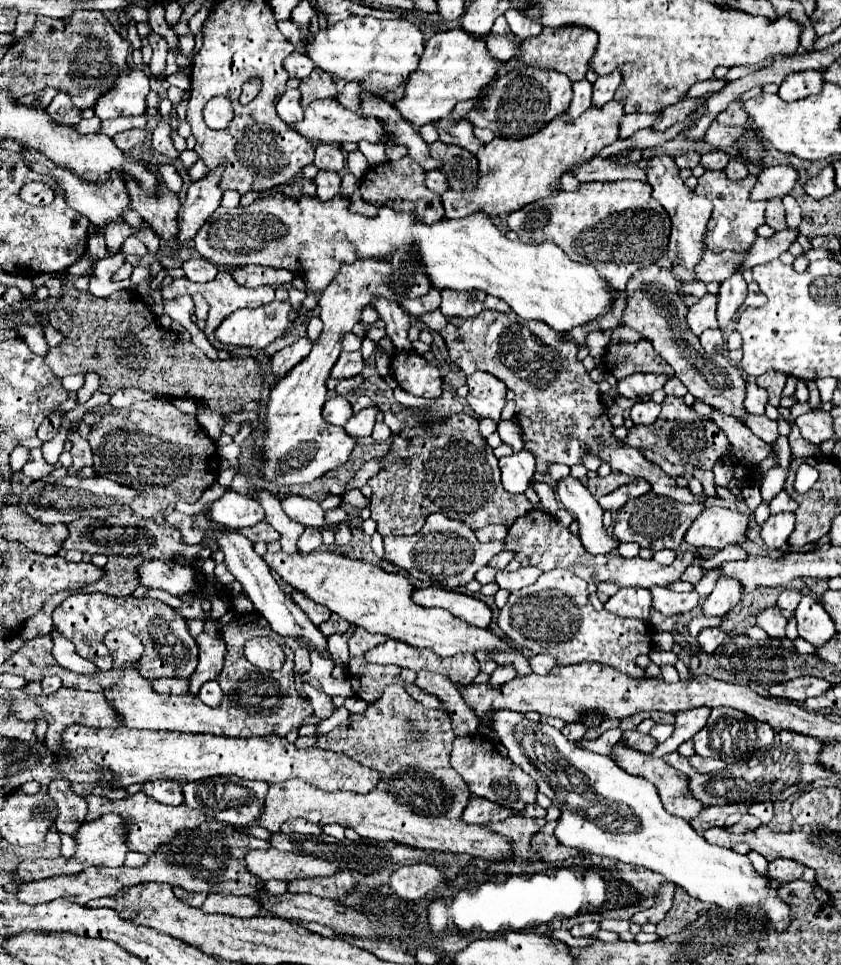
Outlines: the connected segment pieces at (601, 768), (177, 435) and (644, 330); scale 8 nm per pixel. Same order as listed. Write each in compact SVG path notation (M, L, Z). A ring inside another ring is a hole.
M498 711L494 715L496 733L500 735L502 745L508 749L508 757L520 765L538 785L538 789L552 799L552 803L560 809L560 819L556 825L554 835L558 837L560 845L574 847L586 855L598 855L598 857L610 857L622 863L630 865L642 865L646 869L652 869L664 877L668 877L678 887L686 889L690 897L696 897L706 903L714 903L722 909L740 909L740 907L756 907L766 913L768 921L774 925L776 933L786 933L790 927L790 903L778 897L778 887L772 885L772 879L768 875L756 873L750 859L746 855L740 855L732 849L710 845L704 841L702 835L698 835L692 825L686 819L674 817L668 811L664 811L662 801L658 797L656 787L638 777L630 775L624 769L620 769L610 757L598 755L592 751L578 749L576 743L568 741L558 729L542 723L528 721L522 713L510 713L510 711Z
M150 399L128 409L114 409L92 427L88 443L100 477L142 489L144 497L134 501L134 511L150 519L178 501L196 503L220 473L216 443L192 415L184 415L172 401Z
M650 265L646 269L638 269L628 285L626 285L626 309L622 313L620 325L614 329L606 329L602 334L592 331L586 337L585 344L592 357L603 356L610 341L610 335L620 329L620 327L630 327L638 333L642 333L650 343L654 345L656 353L662 355L674 369L674 375L688 387L688 391L724 413L742 419L744 413L744 379L742 371L730 363L728 357L724 355L710 355L702 351L700 339L686 327L686 315L688 315L688 305L684 303L684 293L680 293L684 283L666 267Z

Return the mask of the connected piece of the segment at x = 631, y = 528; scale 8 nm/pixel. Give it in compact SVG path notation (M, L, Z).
M646 493L642 497L636 497L634 501L628 501L616 517L614 523L614 535L620 541L636 541L640 547L648 547L652 551L658 549L678 549L680 541L684 539L684 533L692 525L692 521L700 515L704 507L700 503L684 505L670 501L668 497L656 495L656 493Z

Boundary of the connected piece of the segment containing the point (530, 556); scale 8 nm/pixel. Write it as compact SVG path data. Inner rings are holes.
M530 511L530 513L518 517L514 521L514 525L508 529L508 537L504 541L506 541L506 549L516 551L516 559L520 561L522 567L534 565L540 571L550 571L556 567L574 569L574 573L588 583L614 581L620 587L648 587L648 589L656 587L656 585L668 587L668 585L680 581L680 577L684 575L684 569L688 565L692 565L692 561L698 557L698 551L684 551L684 553L680 551L672 565L662 567L654 559L642 559L642 557L624 559L618 553L618 549L612 549L606 555L592 555L592 553L586 553L584 545L580 543L580 539L576 535L572 535L568 529L560 527L550 513L542 513L542 511Z

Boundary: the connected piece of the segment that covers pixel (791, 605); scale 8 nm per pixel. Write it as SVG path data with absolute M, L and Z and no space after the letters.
M782 589L782 593L778 595L778 607L780 609L788 609L788 611L794 611L798 607L798 601L800 601L802 593L800 589Z

